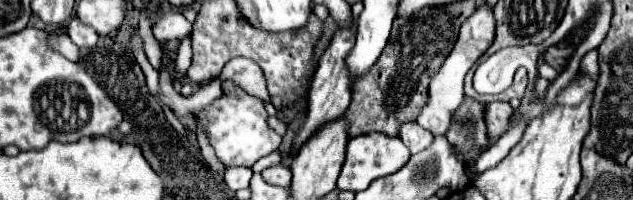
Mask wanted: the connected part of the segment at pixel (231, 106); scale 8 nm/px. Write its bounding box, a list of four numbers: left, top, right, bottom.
[201,81,281,167]

